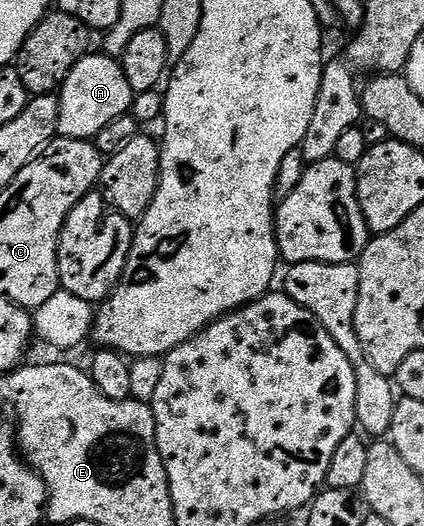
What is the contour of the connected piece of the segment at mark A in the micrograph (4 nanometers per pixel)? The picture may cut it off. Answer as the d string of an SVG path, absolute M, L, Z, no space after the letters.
M95 52L83 57L81 63L69 71L65 83L58 90L59 133L64 137L90 141L101 131L101 127L113 123L113 119L128 116L132 108L133 94L122 64L114 57Z

